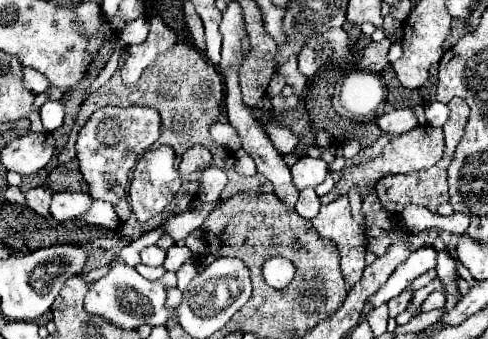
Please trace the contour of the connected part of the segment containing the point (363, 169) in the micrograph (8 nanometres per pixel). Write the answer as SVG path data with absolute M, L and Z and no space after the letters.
M419 125L413 131L407 131L407 133L399 135L399 137L393 137L393 141L383 149L383 153L377 159L373 159L373 161L369 161L365 165L351 165L351 167L347 167L343 171L343 177L339 179L339 183L335 183L333 191L327 193L325 197L321 197L321 205L327 205L327 203L335 201L337 197L347 195L353 187L357 187L361 199L365 199L367 193L369 193L369 189L373 189L377 185L377 181L383 179L383 177L387 177L387 175L411 173L411 171L433 167L441 159L443 147L445 147L443 129L437 129L437 127L431 127L431 125Z

